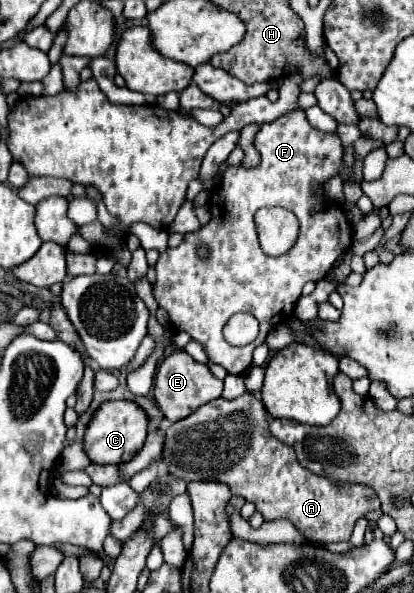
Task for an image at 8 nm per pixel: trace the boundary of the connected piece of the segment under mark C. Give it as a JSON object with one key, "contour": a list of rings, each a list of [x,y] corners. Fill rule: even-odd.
{"contour":[[[106,401],[94,413],[86,429],[84,451],[92,463],[104,463],[104,465],[126,463],[142,449],[146,431],[148,431],[148,415],[140,405],[136,405],[134,401]]]}

